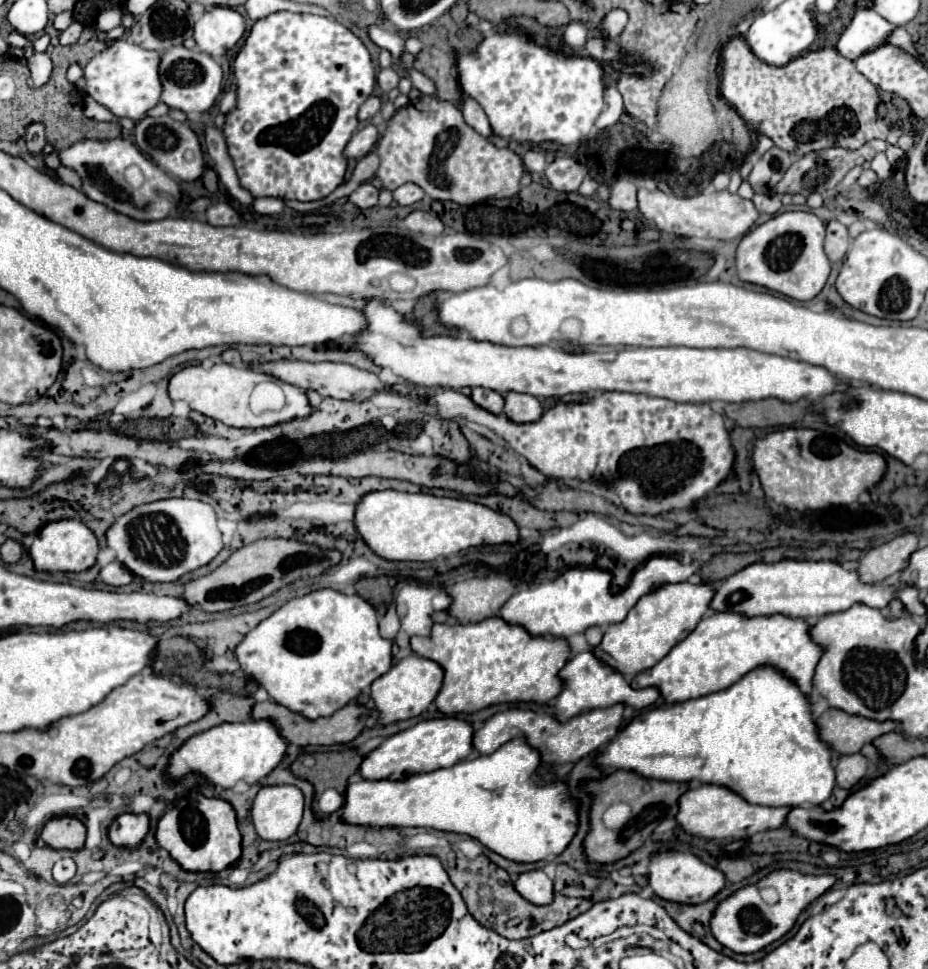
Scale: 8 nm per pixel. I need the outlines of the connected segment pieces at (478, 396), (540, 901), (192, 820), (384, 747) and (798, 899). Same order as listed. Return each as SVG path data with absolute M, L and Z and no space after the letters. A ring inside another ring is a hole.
M477 387L477 389L473 389L471 399L473 399L479 407L483 407L483 409L487 409L487 411L491 411L491 413L501 413L501 411L503 411L503 397L501 397L499 393L495 393L495 391Z
M541 869L519 873L513 885L521 897L535 905L547 905L553 899L553 881Z
M191 793L189 797L177 799L157 821L157 843L171 853L171 857L185 867L185 871L223 871L241 857L241 835L237 829L237 817L231 803L217 797L205 797L201 793Z
M439 717L419 721L407 731L387 737L377 749L365 755L359 773L363 779L403 779L407 773L425 773L435 771L439 767L451 767L463 759L467 759L473 749L473 725L457 719L457 717Z
M777 869L771 871L767 877L759 879L753 885L745 885L737 891L733 891L727 899L719 901L711 915L711 931L715 939L735 951L735 953L755 953L773 941L781 939L797 921L799 913L819 895L823 895L837 879L833 875L803 875L793 869ZM763 889L775 889L777 891L777 901L775 903L765 903L761 897Z

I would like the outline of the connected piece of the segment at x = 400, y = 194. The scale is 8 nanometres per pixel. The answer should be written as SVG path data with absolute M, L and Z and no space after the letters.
M405 183L401 187L397 187L393 191L393 199L399 203L399 205L411 205L411 203L417 203L423 199L423 191L421 187L417 187L415 183Z

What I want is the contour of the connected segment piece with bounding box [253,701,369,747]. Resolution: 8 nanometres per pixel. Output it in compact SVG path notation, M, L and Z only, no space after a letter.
M263 701L257 703L253 707L253 717L255 719L271 719L275 725L279 725L281 735L295 745L337 745L337 743L349 743L353 741L365 727L365 721L369 717L369 709L365 705L357 705L357 703L349 703L343 709L339 709L337 713L333 713L331 717L323 717L317 721L311 721L307 717L303 717L301 713L293 713L291 709L275 703L275 701Z

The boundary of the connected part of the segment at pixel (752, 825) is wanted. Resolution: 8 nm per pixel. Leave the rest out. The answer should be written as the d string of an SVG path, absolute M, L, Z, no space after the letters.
M701 785L695 789L689 789L679 799L679 813L677 821L679 825L691 833L705 839L743 839L751 837L755 833L773 831L785 825L789 815L789 807L761 807L747 803L739 793L735 793L729 787L723 785Z

